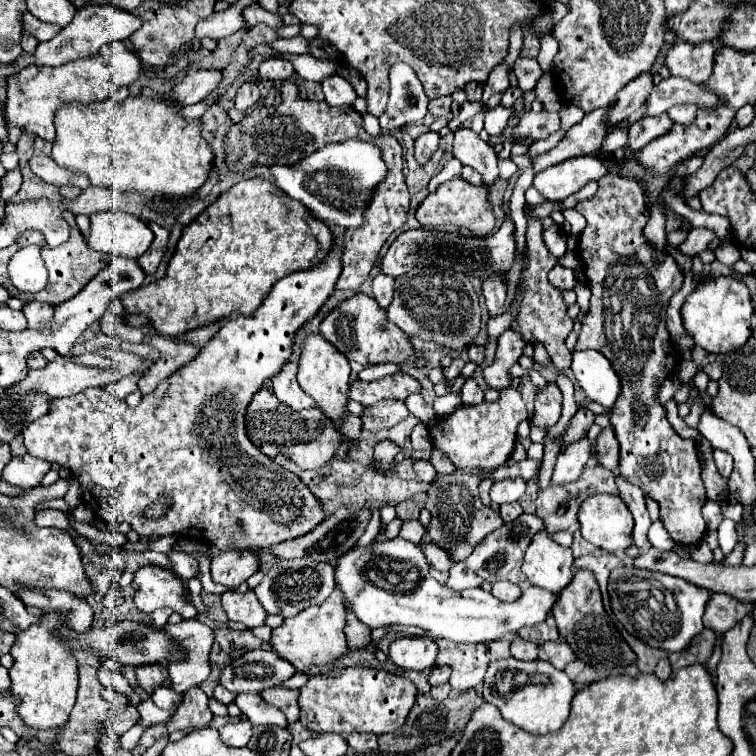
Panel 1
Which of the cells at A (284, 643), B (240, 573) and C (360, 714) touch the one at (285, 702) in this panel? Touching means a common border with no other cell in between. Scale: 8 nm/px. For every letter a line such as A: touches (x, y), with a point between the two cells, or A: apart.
A: apart
B: apart
C: touches (298, 705)

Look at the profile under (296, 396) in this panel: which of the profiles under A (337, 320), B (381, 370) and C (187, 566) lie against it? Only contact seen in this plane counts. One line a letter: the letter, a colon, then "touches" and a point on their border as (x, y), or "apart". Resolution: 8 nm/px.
A: apart
B: apart
C: apart

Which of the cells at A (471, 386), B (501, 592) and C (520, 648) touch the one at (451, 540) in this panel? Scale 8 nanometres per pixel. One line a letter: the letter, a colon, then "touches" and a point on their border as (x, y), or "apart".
A: touches (473, 404)
B: apart
C: apart

